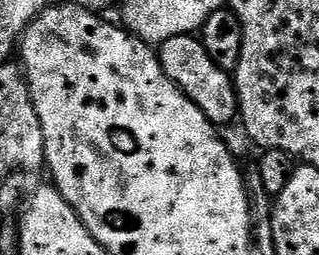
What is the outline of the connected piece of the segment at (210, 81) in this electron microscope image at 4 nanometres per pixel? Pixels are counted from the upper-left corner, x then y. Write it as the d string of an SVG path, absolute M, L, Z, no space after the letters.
M192 34L171 36L171 40L160 43L159 57L165 75L201 109L214 126L224 128L238 121L237 85L233 82L233 74L211 60L200 37Z

